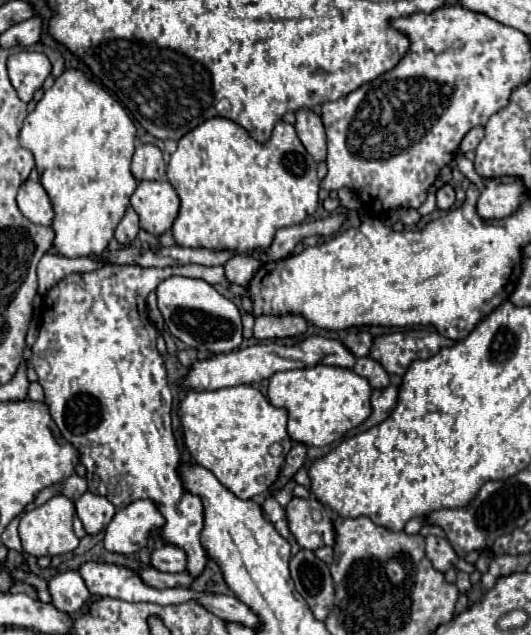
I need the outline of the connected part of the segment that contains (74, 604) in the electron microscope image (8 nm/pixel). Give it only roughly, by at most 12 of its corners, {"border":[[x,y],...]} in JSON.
{"border":[[78,571],[48,579],[55,607],[69,614],[90,599]]}

